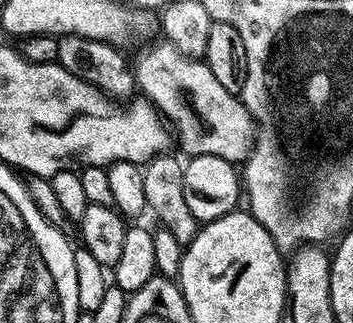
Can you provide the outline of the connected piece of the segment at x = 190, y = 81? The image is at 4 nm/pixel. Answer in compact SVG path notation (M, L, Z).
M158 44L150 47L155 49L145 50L147 53L139 59L138 65L136 61L136 85L141 96L152 102L169 122L177 144L178 141L182 144L186 155L220 155L220 159L245 162L254 150L256 126L241 96L224 91L212 71L208 71L205 60L182 57L176 47Z

